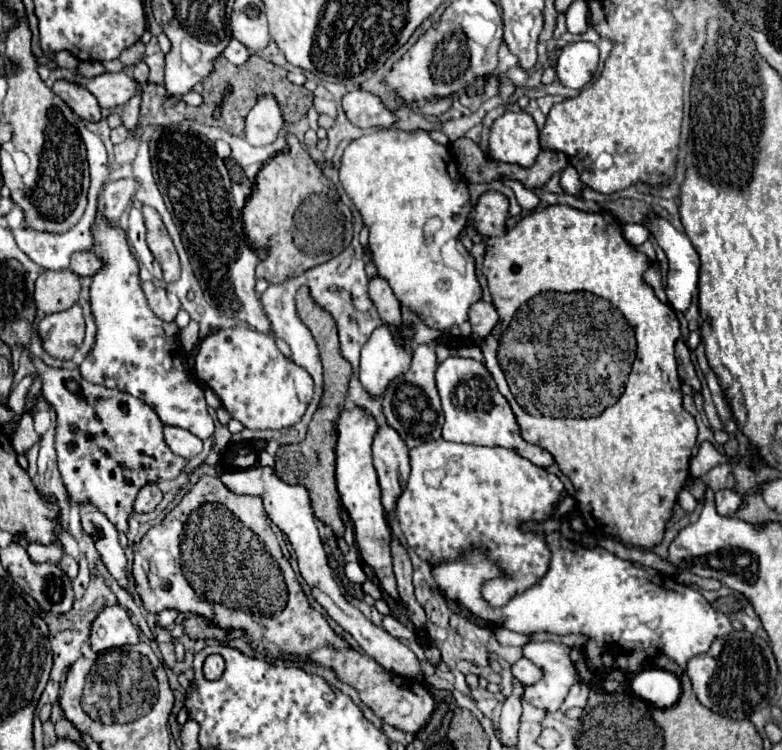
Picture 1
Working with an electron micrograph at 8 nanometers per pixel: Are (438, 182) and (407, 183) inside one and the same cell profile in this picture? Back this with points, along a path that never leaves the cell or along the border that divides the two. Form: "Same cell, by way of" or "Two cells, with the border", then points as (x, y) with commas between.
Same cell, by way of (423, 179)

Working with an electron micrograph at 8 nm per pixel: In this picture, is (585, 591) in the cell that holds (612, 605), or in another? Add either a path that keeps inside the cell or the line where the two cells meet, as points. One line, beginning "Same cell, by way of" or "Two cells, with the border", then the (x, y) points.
Same cell, by way of (599, 596)

